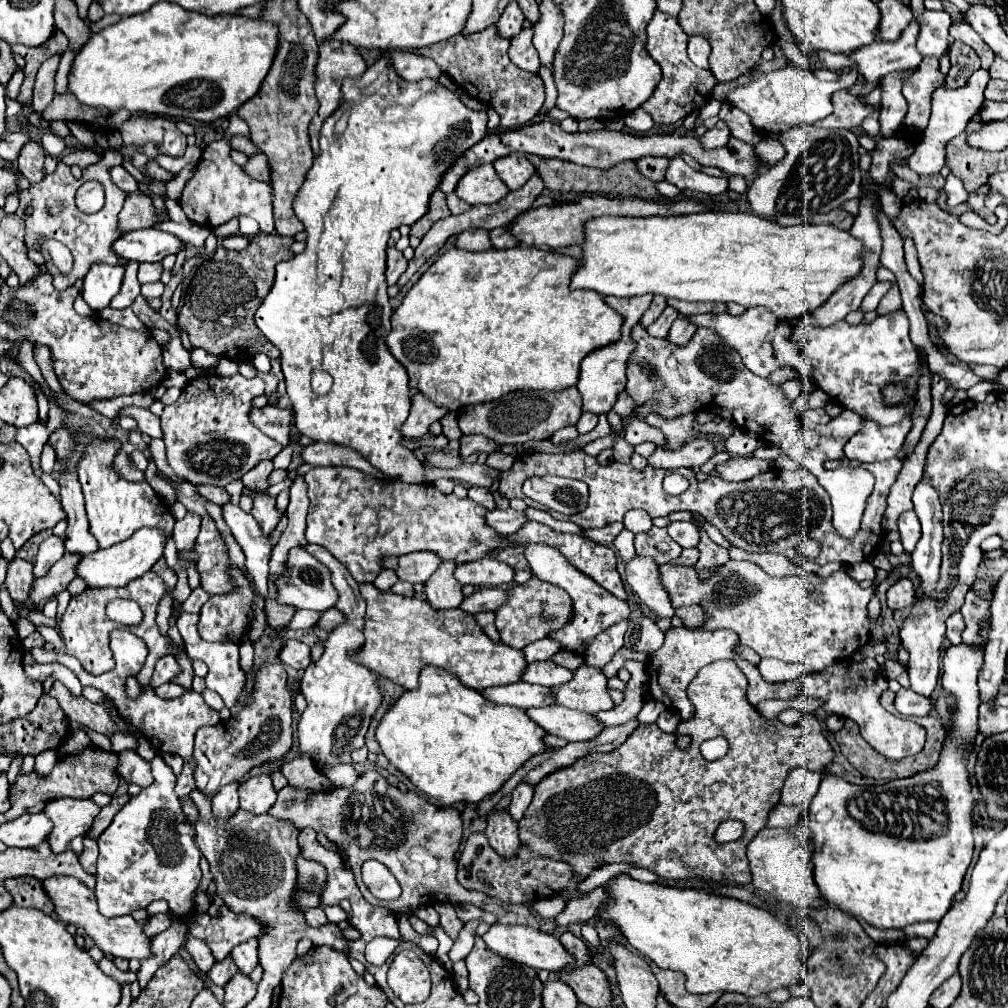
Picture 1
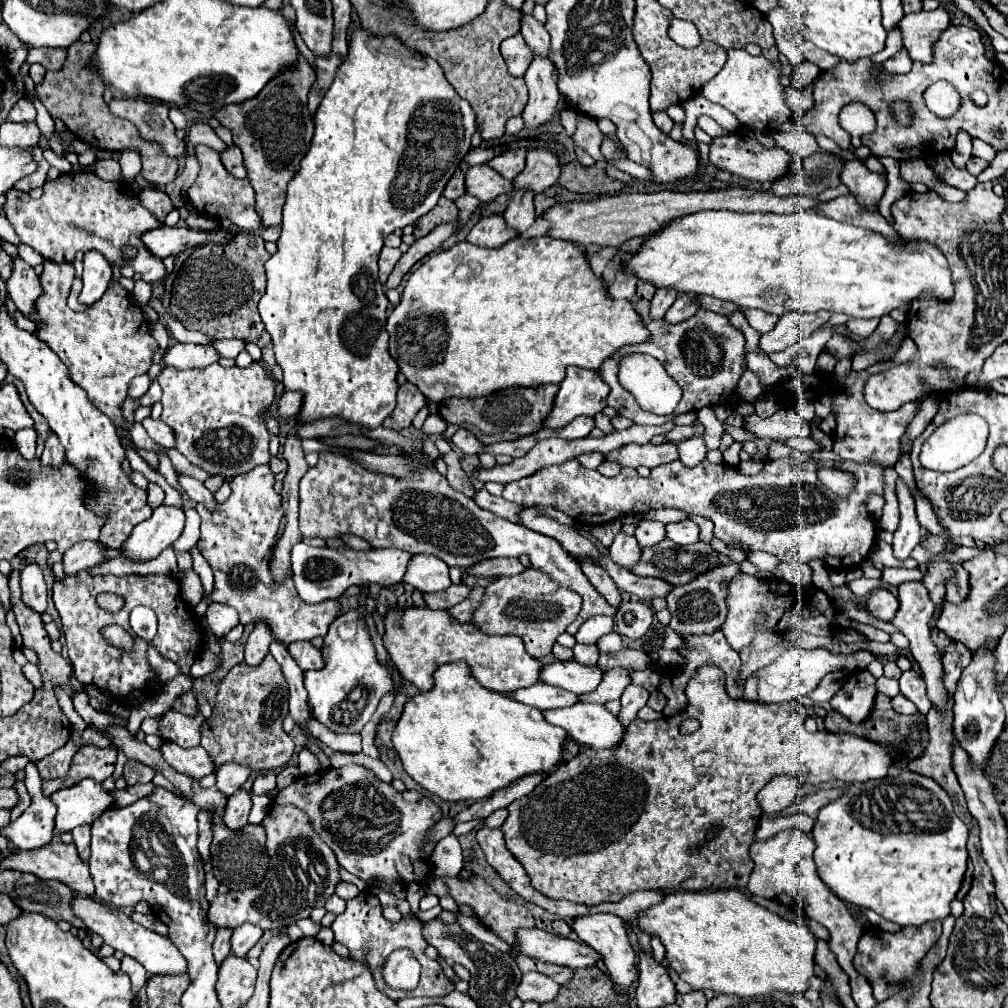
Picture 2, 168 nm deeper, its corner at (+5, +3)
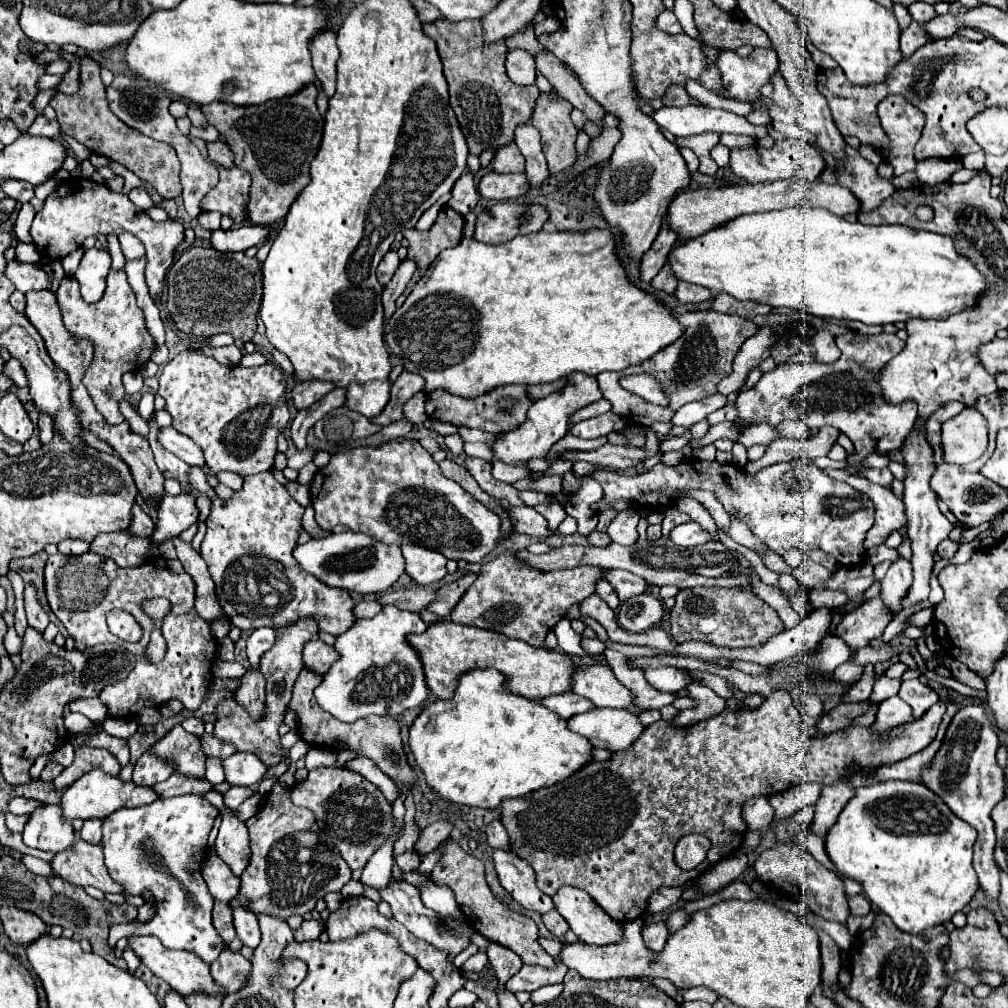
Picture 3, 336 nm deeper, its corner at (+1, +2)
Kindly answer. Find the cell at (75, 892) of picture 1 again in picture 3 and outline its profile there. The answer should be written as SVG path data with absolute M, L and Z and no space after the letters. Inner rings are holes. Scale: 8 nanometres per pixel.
M128 936L128 946L144 962L144 966L148 966L158 978L166 980L182 996L194 994L194 992L222 994L220 986L210 976L210 966L206 962L202 962L196 954L188 954L188 952L180 952L180 950L170 950L170 948L162 946L162 942L156 936Z

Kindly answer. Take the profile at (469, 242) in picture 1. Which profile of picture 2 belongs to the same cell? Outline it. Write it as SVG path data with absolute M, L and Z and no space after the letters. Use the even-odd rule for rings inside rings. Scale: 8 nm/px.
M494 213L490 217L482 217L468 233L466 241L474 243L478 247L502 247L506 241L518 237L518 231L512 227L508 229L504 215Z

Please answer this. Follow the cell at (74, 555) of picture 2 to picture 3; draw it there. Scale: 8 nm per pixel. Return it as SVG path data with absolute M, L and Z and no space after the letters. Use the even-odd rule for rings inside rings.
M126 530L100 534L90 542L90 552L100 554L104 558L112 558L118 566L132 568L146 562L146 554L150 548L150 538L130 538Z

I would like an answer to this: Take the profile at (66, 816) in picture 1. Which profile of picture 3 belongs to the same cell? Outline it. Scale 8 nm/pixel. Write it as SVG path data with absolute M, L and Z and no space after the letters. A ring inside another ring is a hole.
M92 770L84 774L80 780L76 780L66 792L62 794L62 818L72 820L88 820L88 818L106 818L108 814L120 810L120 808L136 808L142 804L154 802L158 796L148 786L136 786L134 782L122 782L118 776L108 776L102 770Z

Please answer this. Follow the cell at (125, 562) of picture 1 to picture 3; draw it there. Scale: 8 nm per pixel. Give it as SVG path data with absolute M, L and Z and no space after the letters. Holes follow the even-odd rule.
M182 492L178 496L164 496L158 506L158 522L152 532L152 544L160 546L166 540L176 538L188 526L192 526L198 518L196 498L190 492Z

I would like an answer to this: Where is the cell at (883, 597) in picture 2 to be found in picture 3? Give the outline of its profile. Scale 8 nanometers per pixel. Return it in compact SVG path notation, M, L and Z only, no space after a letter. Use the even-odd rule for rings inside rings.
M876 596L858 608L848 610L836 628L836 636L840 636L850 648L856 650L860 646L868 646L870 640L880 638L892 618L894 612L884 606L884 600L880 596Z

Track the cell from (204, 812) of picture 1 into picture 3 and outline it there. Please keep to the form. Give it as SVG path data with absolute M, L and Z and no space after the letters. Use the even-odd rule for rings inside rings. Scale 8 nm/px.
M208 758L208 760L206 760L206 780L212 782L212 784L224 782L222 760L218 760L218 758Z

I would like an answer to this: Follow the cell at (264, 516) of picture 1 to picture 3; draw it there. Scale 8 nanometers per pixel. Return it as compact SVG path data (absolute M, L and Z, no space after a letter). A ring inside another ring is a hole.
M196 466L190 468L190 482L200 494L208 494L208 498L212 500L212 510L210 510L210 516L205 522L207 530L202 542L200 556L206 560L206 564L210 568L212 580L216 584L218 602L234 626L238 626L240 630L250 630L250 628L256 630L260 626L280 628L280 626L290 626L290 624L304 620L304 618L314 618L320 632L328 632L334 636L346 632L348 626L352 626L352 622L356 618L352 614L354 600L350 598L350 594L346 590L340 590L340 588L328 588L326 584L316 580L312 574L306 574L298 566L298 562L294 560L292 550L296 546L298 532L302 528L300 524L302 524L304 508L274 478L272 470L244 478L242 490L234 492L234 496L230 500L220 500L216 496L214 488L208 484L204 472ZM224 540L232 542L232 546L224 546L222 544Z

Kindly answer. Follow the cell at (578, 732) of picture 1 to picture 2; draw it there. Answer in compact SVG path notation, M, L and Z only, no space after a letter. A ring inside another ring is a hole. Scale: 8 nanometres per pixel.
M576 703L572 707L544 711L548 723L562 727L576 743L592 749L612 749L620 745L626 727L598 703Z

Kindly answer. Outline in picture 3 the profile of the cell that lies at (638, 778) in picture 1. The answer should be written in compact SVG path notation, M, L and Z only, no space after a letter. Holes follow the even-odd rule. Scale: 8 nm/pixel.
M786 690L770 694L756 710L722 710L714 718L694 726L680 728L672 722L658 720L622 752L612 754L606 762L588 762L578 772L550 788L540 788L524 798L504 800L500 804L502 824L510 836L510 850L524 858L536 872L538 888L554 896L560 886L576 886L606 910L608 916L626 924L640 918L648 908L648 898L664 888L678 888L694 882L714 864L738 852L748 830L742 818L742 804L748 798L776 794L804 782L820 782L828 786L846 778L850 770L880 768L900 762L910 754L924 750L934 738L944 716L944 704L938 702L924 712L924 718L906 722L888 732L872 732L866 726L850 726L824 738L806 738L802 734L802 712L794 706ZM686 834L704 834L712 840L706 860L694 870L682 870L674 860L674 846Z

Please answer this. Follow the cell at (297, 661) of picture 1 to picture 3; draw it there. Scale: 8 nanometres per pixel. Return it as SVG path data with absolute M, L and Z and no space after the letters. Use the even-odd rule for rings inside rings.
M318 638L308 640L304 644L304 652L302 652L302 660L304 666L316 674L326 674L328 668L334 664L334 660L338 660L338 652L334 654L334 646L328 646L324 642L320 642Z

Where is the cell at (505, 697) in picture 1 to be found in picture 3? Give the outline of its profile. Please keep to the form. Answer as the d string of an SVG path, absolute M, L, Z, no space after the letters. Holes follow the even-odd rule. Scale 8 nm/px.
M564 692L560 696L554 694L554 696L548 696L548 698L542 698L540 702L542 702L542 706L546 706L552 712L556 712L564 720L568 720L570 716L576 716L576 714L582 714L582 712L594 708L594 704L590 700L586 700L584 696L578 696L574 692Z

